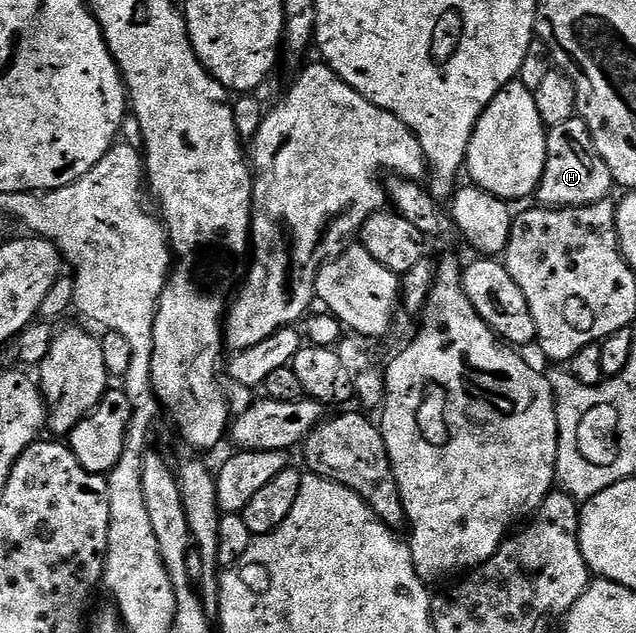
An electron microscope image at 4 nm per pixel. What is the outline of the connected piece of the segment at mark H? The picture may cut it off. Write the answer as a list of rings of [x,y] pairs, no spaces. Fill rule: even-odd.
[[[574,117],[564,124],[549,127],[546,135],[546,163],[544,176],[536,191],[536,198],[543,206],[587,206],[593,202],[604,202],[611,197],[610,189],[616,183],[608,164],[596,152],[596,144],[584,119]]]

